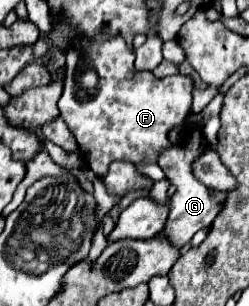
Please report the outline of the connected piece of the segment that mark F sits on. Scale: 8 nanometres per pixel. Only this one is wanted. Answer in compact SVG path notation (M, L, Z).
M121 35L105 41L77 37L65 51L65 91L59 99L59 111L77 139L85 163L99 177L117 159L155 163L157 153L171 145L167 133L185 121L191 109L191 78L177 74L157 79L137 71L133 61L135 53Z

